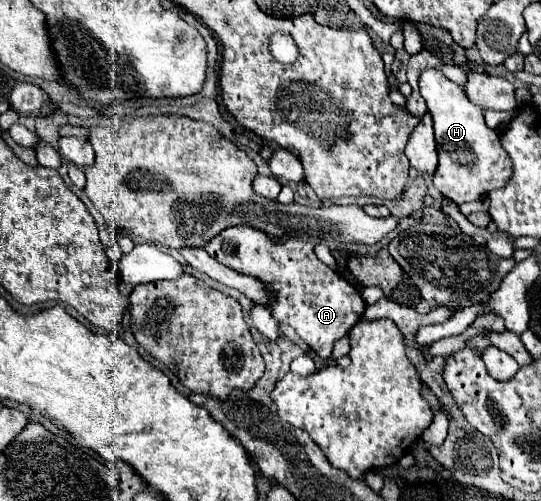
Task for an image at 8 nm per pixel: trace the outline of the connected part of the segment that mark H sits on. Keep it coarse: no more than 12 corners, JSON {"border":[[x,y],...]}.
{"border":[[440,70],[422,72],[434,120],[432,182],[464,204],[512,178],[482,108]]}

